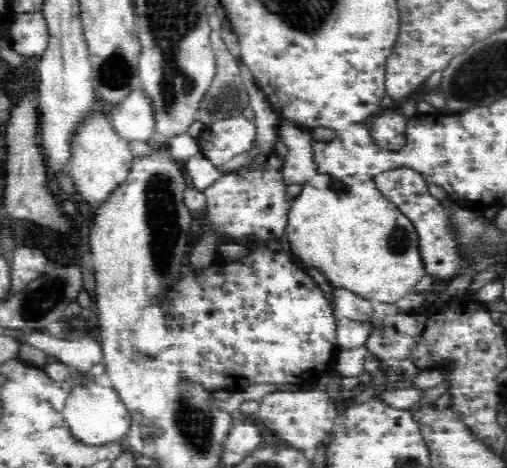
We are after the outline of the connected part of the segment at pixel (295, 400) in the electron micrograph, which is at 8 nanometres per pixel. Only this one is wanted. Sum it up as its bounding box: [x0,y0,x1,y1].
[257,370,338,451]

